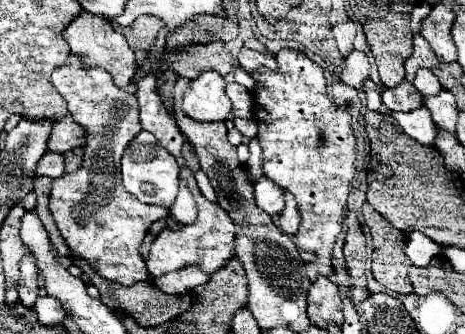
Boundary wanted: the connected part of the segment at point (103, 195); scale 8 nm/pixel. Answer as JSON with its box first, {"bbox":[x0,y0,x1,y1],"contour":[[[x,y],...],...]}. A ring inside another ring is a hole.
{"bbox":[50,55,168,285],"contour":[[[70,55],[64,67],[52,73],[52,85],[64,95],[72,119],[86,131],[84,161],[80,169],[54,179],[50,193],[54,221],[68,247],[78,257],[84,257],[98,275],[120,285],[146,281],[148,271],[140,255],[140,243],[154,221],[168,217],[168,209],[136,201],[120,183],[120,157],[126,145],[142,131],[136,95],[116,87],[108,71],[84,67],[74,55]]]}

